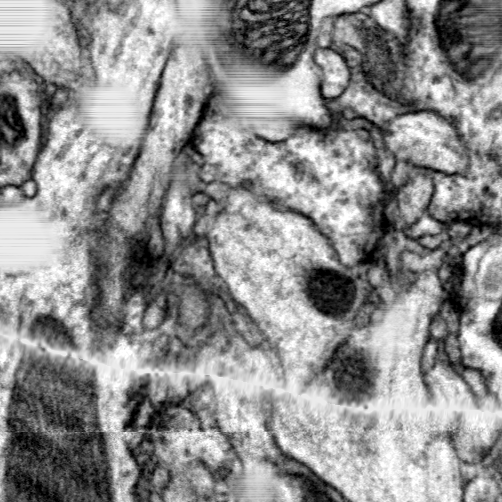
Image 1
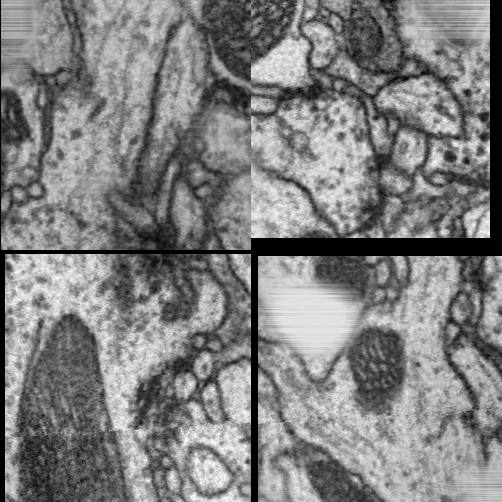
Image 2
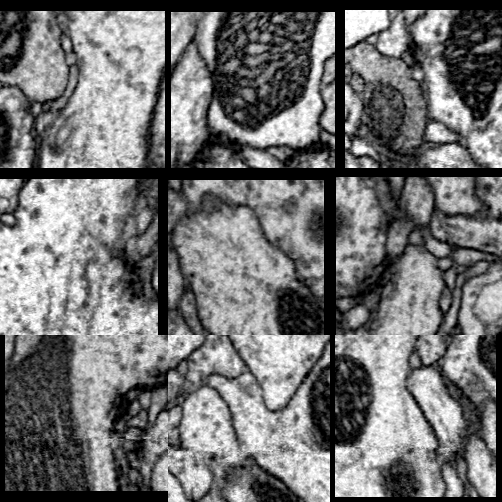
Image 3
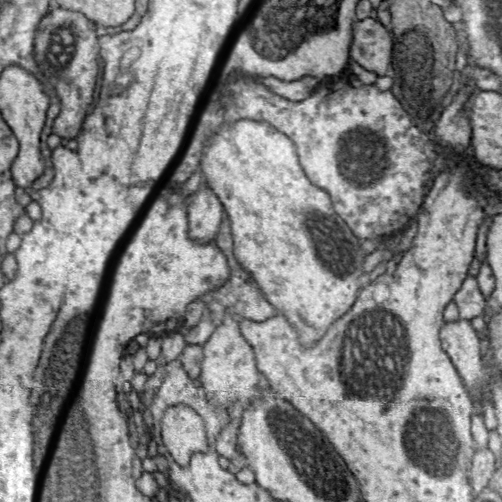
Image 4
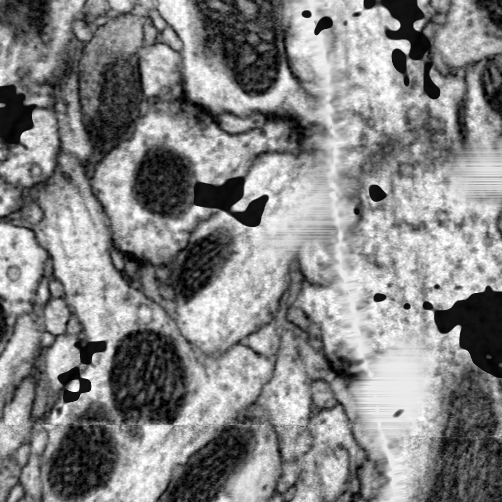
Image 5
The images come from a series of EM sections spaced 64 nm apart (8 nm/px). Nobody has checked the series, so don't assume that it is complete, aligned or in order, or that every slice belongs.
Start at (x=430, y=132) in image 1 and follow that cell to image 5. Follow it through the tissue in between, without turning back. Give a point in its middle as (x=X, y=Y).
(x=34, y=142)

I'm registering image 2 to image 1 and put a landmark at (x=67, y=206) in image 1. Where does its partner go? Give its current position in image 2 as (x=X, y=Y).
(x=76, y=204)

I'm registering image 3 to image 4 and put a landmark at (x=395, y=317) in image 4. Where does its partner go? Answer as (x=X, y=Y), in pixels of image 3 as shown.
(x=356, y=360)

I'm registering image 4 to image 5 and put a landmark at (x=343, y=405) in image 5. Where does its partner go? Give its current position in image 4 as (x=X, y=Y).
(x=164, y=365)

